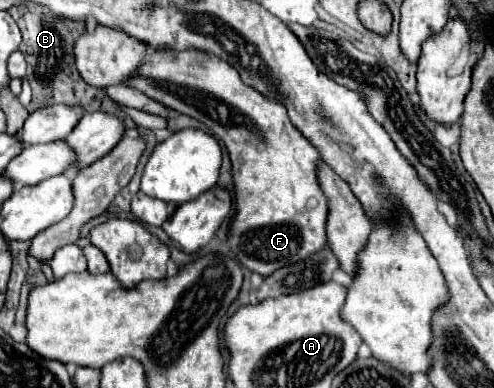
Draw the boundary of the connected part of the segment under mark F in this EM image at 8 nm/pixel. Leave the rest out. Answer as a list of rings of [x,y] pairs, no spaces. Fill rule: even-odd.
[[[149,48],[143,64],[125,84],[161,102],[165,108],[199,120],[225,144],[233,164],[237,198],[227,242],[241,266],[269,276],[325,248],[329,202],[317,180],[321,154],[291,124],[283,104],[243,84],[237,70],[225,60],[193,48],[183,52]]]

